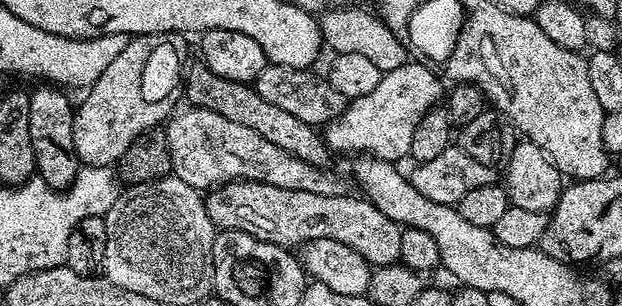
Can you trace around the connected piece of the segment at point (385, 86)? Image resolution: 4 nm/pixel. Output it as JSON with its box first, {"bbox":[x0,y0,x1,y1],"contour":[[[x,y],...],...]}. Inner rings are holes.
{"bbox":[325,61,445,161],"contour":[[[406,61],[397,69],[383,72],[373,93],[350,100],[346,109],[332,123],[326,124],[325,138],[332,152],[355,151],[359,155],[388,161],[406,160],[410,156],[413,132],[421,125],[421,117],[425,117],[425,113],[429,113],[445,95],[444,80],[439,80],[426,62],[417,62]]]}

